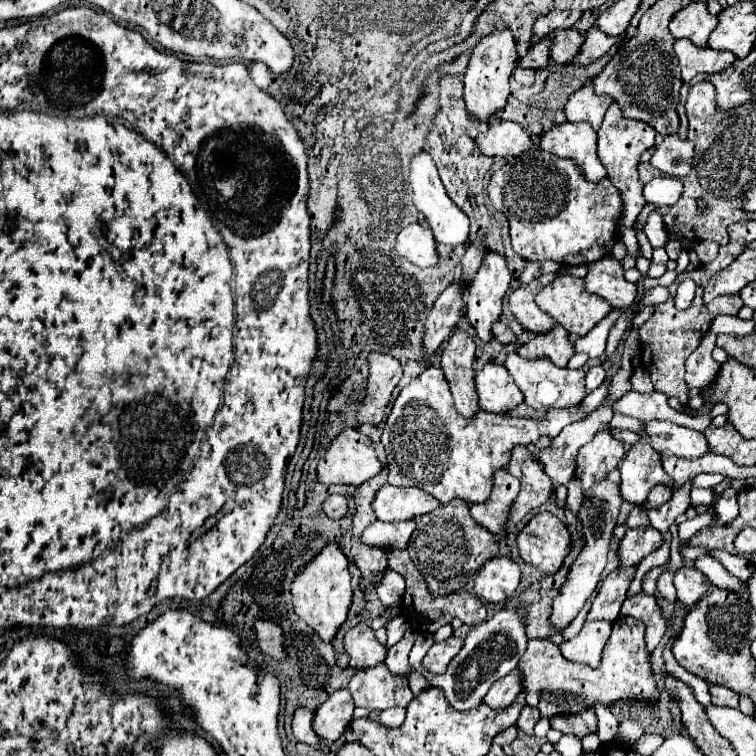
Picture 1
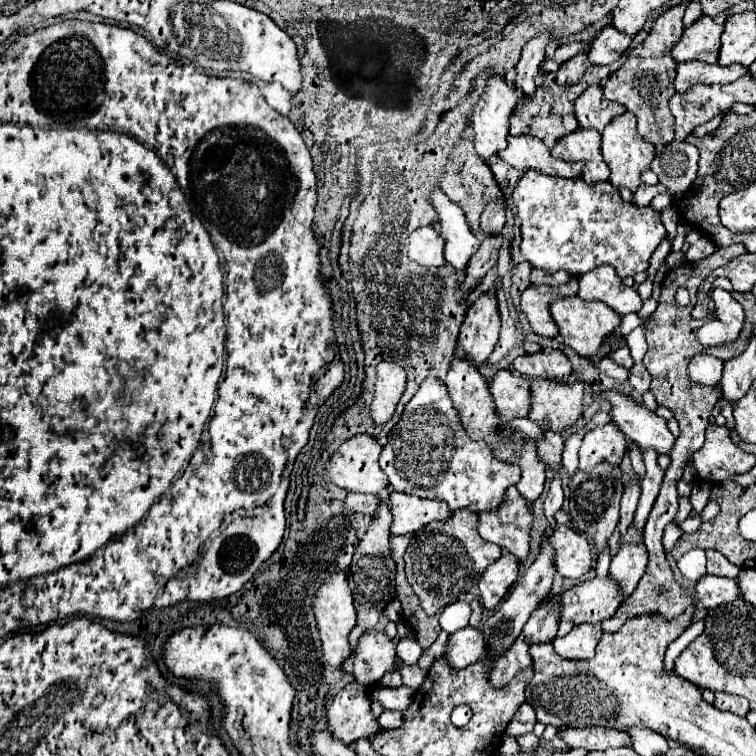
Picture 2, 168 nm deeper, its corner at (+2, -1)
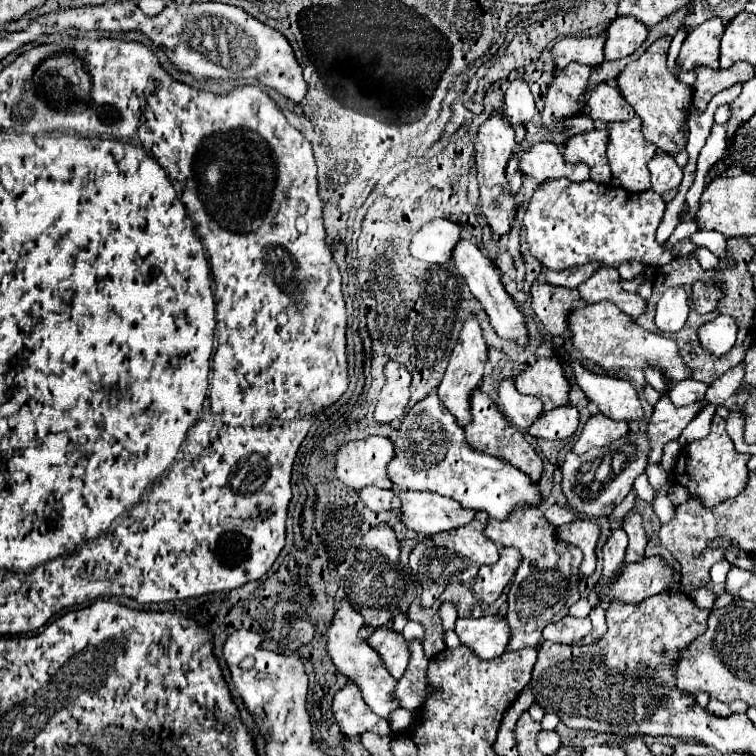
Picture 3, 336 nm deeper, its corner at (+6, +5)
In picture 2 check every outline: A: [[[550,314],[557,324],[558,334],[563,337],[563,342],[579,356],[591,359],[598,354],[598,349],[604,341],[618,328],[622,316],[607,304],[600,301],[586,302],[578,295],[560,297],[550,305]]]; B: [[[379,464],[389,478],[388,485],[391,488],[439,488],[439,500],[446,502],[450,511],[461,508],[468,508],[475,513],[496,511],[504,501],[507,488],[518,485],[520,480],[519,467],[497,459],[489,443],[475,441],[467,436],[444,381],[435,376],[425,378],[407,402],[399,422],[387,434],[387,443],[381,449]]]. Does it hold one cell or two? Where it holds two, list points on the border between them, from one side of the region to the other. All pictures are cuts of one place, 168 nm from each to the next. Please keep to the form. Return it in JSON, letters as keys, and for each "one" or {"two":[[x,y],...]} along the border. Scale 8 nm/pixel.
{"A":"one","B":"one"}

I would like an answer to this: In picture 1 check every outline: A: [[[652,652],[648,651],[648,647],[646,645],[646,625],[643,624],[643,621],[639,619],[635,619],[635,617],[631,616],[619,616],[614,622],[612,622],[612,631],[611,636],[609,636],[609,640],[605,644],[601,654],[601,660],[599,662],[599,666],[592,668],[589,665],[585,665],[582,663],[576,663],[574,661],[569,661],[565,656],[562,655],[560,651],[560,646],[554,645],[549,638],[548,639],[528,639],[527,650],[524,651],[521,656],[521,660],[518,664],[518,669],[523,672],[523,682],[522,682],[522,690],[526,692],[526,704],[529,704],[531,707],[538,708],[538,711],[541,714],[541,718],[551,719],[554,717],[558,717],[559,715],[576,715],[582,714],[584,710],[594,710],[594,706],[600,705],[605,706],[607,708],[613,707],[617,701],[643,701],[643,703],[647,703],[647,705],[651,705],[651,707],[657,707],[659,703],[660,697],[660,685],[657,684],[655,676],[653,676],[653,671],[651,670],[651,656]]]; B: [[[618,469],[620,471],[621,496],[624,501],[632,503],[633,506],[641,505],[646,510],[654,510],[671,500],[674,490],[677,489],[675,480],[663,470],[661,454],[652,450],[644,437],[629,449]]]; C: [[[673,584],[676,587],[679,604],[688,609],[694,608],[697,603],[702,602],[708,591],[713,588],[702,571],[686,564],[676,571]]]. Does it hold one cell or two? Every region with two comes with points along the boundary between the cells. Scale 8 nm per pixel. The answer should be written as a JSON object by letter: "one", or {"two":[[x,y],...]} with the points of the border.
{"A":"one","B":{"two":[[673,490],[669,486],[657,484],[647,494],[644,505]]},"C":"one"}

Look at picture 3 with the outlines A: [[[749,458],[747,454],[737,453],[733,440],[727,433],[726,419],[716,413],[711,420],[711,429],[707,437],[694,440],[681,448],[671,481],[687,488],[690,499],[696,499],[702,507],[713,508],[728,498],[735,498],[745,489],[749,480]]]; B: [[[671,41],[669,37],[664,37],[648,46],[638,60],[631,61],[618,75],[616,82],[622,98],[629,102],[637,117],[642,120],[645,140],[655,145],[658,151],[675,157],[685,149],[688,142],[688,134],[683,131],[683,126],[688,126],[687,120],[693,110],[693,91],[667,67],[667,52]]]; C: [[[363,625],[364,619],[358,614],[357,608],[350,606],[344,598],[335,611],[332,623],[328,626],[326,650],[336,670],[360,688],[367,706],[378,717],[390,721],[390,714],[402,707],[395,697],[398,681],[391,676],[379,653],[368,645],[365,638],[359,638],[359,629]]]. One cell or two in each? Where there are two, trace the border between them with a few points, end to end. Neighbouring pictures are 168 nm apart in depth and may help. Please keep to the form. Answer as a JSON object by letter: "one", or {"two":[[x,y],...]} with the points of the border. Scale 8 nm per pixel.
{"A":"one","B":"one","C":"one"}

